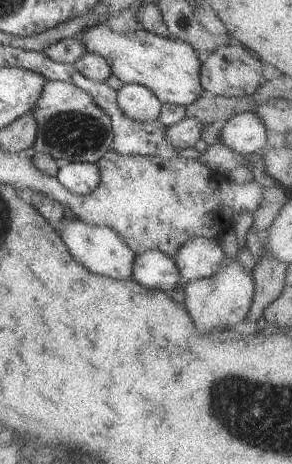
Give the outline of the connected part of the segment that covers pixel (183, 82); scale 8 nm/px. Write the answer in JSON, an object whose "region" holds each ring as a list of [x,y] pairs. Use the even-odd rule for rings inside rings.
{"region":[[[97,23],[80,37],[84,51],[106,58],[112,75],[124,84],[137,84],[151,90],[162,104],[188,106],[203,92],[200,82],[202,63],[191,44],[158,36],[141,28],[132,32],[113,31],[107,23]]]}

